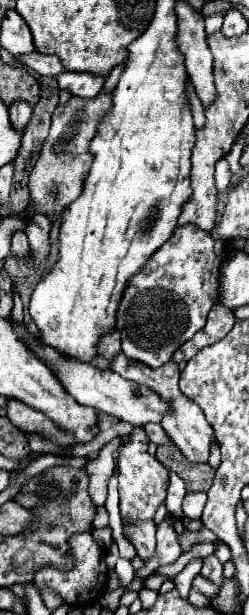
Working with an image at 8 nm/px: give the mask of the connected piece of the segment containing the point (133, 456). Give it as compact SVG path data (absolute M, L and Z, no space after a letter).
M134 428L130 432L128 442L122 446L118 456L120 468L120 514L122 520L150 520L154 518L158 506L166 500L168 488L168 470L148 452L148 436L142 428Z

